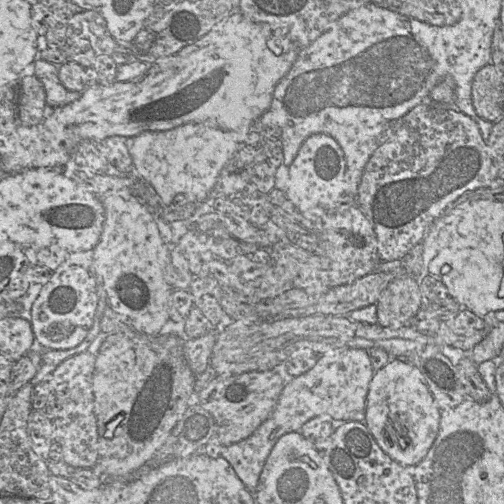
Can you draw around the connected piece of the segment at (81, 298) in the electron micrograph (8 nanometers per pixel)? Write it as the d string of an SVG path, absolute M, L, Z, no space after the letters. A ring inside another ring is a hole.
M61 264L52 274L49 281L42 285L38 297L31 307L31 326L34 337L41 350L67 350L78 346L87 336L92 327L96 309L98 307L98 294L95 277L89 270L81 266L64 268Z

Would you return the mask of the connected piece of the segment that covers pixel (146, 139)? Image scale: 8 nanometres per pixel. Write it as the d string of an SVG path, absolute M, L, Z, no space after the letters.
M193 123L168 131L143 132L126 138L125 143L132 158L133 172L151 185L168 207L178 194L193 195L196 202L204 202L222 169L240 146L228 131Z

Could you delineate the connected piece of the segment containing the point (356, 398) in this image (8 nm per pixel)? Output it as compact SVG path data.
M337 348L324 353L310 370L294 377L290 382L285 384L275 409L252 435L229 446L221 446L221 457L230 463L246 489L254 494L266 459L278 439L284 434L300 431L301 427L307 421L319 416L335 419L336 421L365 423L366 399L374 373L375 370L373 369L368 350L360 348Z

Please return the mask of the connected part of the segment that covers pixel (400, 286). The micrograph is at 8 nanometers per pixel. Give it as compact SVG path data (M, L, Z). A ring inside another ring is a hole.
M410 274L395 277L382 291L377 306L377 324L382 327L399 328L423 308L423 296L419 282Z

